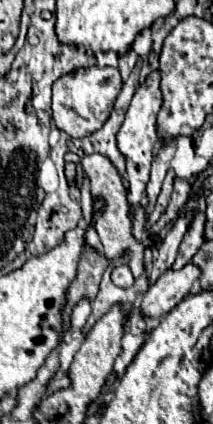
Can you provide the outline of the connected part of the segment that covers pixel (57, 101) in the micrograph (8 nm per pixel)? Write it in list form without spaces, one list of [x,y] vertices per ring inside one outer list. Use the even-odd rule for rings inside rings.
[[[80,67],[68,75],[62,75],[52,85],[52,117],[56,127],[68,133],[72,139],[92,135],[110,117],[120,87],[122,79],[114,67]]]

